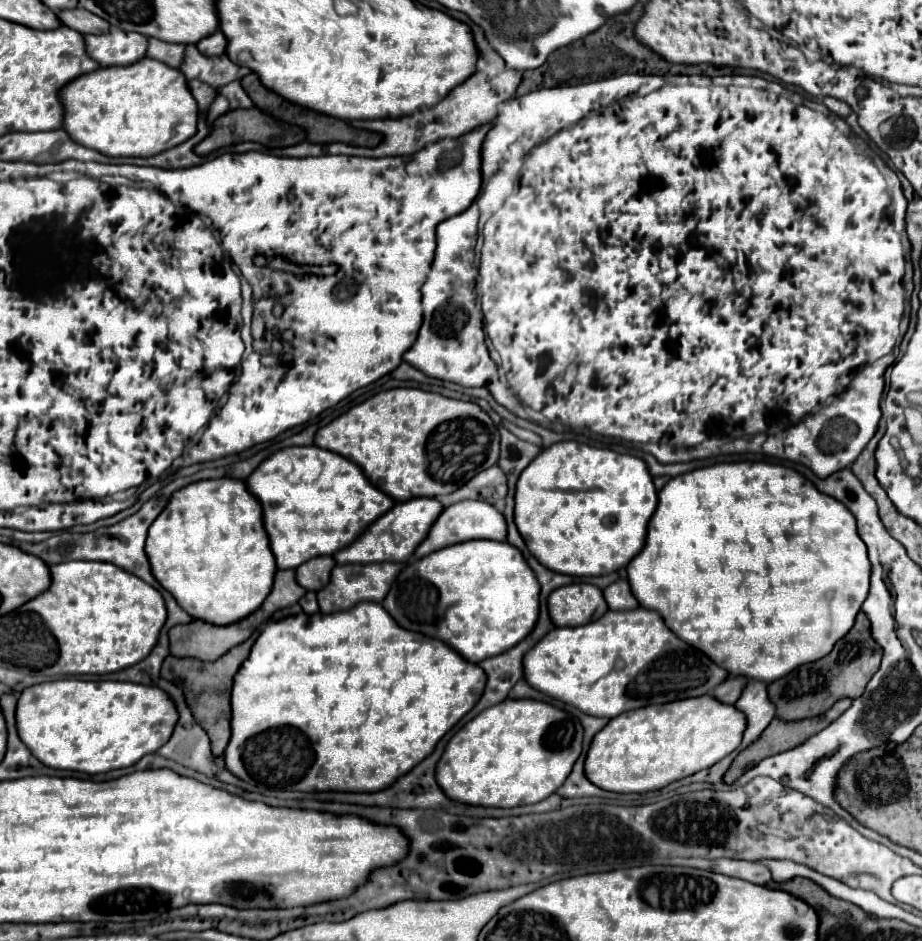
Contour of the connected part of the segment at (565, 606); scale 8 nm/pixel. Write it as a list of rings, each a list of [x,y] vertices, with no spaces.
[[[569,584],[549,596],[549,616],[555,626],[583,626],[607,610],[603,592],[591,584]]]

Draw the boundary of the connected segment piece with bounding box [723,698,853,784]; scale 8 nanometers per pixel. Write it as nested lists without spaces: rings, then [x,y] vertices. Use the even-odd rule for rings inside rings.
[[[843,698],[843,700],[839,700],[839,702],[835,702],[825,714],[821,714],[821,716],[815,716],[815,718],[807,718],[807,720],[797,720],[797,722],[781,722],[779,718],[773,718],[771,720],[771,724],[767,726],[767,730],[753,742],[753,744],[749,744],[745,750],[741,750],[739,754],[737,754],[737,758],[733,760],[733,764],[729,766],[729,770],[725,772],[725,776],[723,776],[723,782],[725,784],[733,784],[745,770],[749,770],[749,768],[753,768],[757,762],[761,762],[763,758],[767,758],[767,756],[773,756],[773,754],[779,754],[779,752],[785,752],[785,750],[789,750],[789,748],[795,748],[795,746],[799,746],[799,744],[803,744],[807,738],[811,738],[813,734],[817,734],[817,732],[821,732],[823,728],[827,728],[835,718],[839,718],[841,716],[841,712],[843,710],[847,710],[849,706],[851,706],[851,698]]]

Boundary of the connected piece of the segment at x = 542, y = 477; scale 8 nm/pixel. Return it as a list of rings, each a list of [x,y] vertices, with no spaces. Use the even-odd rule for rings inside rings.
[[[559,442],[545,448],[517,480],[515,526],[531,554],[545,568],[567,576],[605,576],[625,568],[641,552],[655,508],[657,490],[643,460],[607,448]]]

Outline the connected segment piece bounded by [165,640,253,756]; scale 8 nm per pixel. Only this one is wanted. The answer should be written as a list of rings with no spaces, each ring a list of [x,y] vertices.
[[[243,642],[241,646],[229,650],[223,658],[219,658],[217,662],[201,662],[201,660],[187,660],[187,658],[173,658],[167,656],[165,658],[165,668],[167,668],[167,680],[179,684],[179,688],[185,694],[187,706],[193,712],[195,720],[199,726],[203,726],[203,730],[207,732],[209,740],[211,740],[211,752],[213,756],[221,756],[229,738],[231,738],[231,686],[233,686],[233,676],[239,670],[239,666],[243,664],[243,660],[249,656],[253,642]]]

